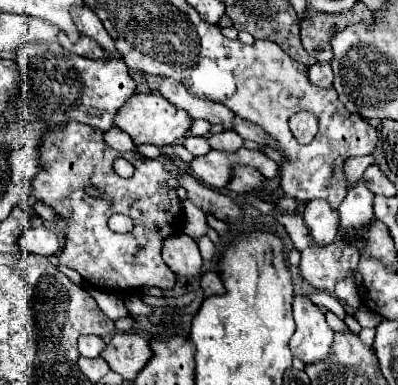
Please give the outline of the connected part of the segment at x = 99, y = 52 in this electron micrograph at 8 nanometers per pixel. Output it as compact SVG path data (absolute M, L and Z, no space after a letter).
M64 31L58 33L58 41L62 43L64 49L76 53L76 55L82 55L82 57L88 57L88 59L104 59L108 57L108 53L104 53L104 49L100 49L100 45L96 45L96 41L92 41L90 37L82 37L78 41L68 41L68 35Z

